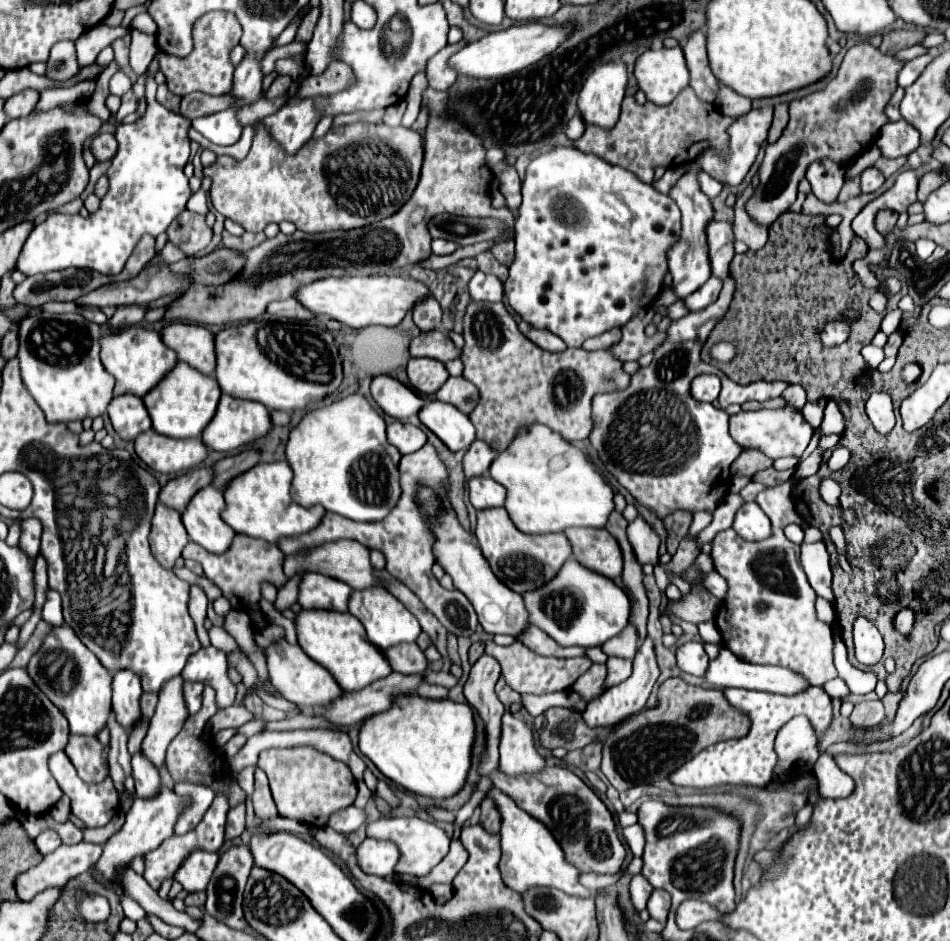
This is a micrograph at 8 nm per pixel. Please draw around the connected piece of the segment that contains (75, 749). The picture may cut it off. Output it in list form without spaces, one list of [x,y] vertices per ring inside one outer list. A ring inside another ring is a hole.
[[[71,736],[65,754],[73,762],[79,778],[87,784],[99,784],[109,776],[107,762],[103,758],[103,746],[97,738]]]

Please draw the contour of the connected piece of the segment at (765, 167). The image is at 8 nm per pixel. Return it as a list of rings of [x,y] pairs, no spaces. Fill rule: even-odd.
[[[857,42],[847,50],[837,76],[823,90],[789,104],[789,122],[781,138],[767,146],[759,170],[761,184],[747,202],[751,218],[765,226],[773,224],[795,202],[797,186],[815,160],[829,158],[839,166],[847,166],[877,140],[881,126],[889,122],[885,106],[899,86],[897,76],[903,64],[893,54],[881,54],[869,42]]]

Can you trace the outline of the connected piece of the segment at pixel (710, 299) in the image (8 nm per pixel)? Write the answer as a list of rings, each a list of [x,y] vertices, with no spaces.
[[[711,274],[709,280],[707,280],[701,288],[697,288],[697,292],[693,292],[693,294],[689,294],[689,296],[685,298],[687,308],[689,308],[691,312],[697,312],[697,310],[701,310],[701,308],[713,304],[713,302],[717,300],[719,292],[721,292],[721,284],[723,284],[721,278],[717,280],[717,278]]]

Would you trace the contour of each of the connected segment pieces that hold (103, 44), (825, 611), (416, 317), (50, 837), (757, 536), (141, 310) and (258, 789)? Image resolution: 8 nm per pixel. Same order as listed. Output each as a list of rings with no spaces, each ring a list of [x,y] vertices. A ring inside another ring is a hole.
[[[97,24],[97,28],[91,28],[89,32],[81,34],[81,38],[75,40],[77,54],[99,54],[103,48],[107,48],[113,40],[121,38],[127,30],[117,26],[109,28],[107,24]]]
[[[817,596],[817,616],[827,624],[833,622],[833,606],[821,596]]]
[[[427,298],[421,304],[415,306],[413,310],[413,322],[421,332],[429,332],[439,328],[441,324],[441,306],[437,304],[435,298]]]
[[[45,830],[43,834],[37,836],[35,844],[37,844],[37,848],[39,848],[41,854],[49,854],[49,852],[53,852],[55,848],[61,846],[61,838],[59,838],[53,830]]]
[[[745,502],[735,514],[733,530],[741,538],[755,542],[755,540],[763,540],[771,534],[771,522],[757,502]]]
[[[131,304],[131,306],[119,306],[115,310],[115,316],[109,320],[109,324],[113,326],[113,330],[119,330],[121,326],[133,326],[133,324],[139,324],[145,314],[149,310],[149,304]]]
[[[261,768],[255,770],[255,790],[253,790],[253,808],[255,808],[255,814],[257,818],[267,820],[267,818],[275,818],[279,816],[277,808],[275,808],[275,802],[271,798],[271,792],[269,792],[269,784],[267,784],[267,776],[265,772],[261,772]]]

